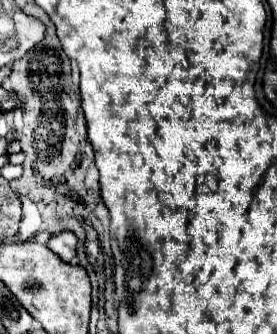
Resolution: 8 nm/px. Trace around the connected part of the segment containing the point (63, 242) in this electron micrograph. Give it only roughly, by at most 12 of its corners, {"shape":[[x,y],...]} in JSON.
{"shape":[[59,232],[47,246],[63,260],[75,260],[77,238],[73,232]]}

